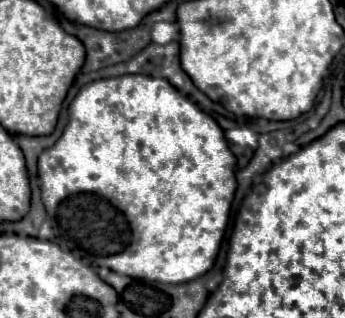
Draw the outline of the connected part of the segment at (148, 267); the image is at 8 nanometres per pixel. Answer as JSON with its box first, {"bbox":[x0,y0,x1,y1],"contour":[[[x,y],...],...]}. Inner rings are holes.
{"bbox":[38,74,236,284],"contour":[[[124,74],[116,78],[94,80],[82,86],[78,96],[70,104],[70,120],[68,120],[64,134],[52,148],[44,150],[38,158],[42,204],[48,212],[48,218],[58,228],[58,240],[64,248],[68,248],[88,266],[106,266],[122,276],[154,280],[154,282],[168,282],[168,284],[190,282],[206,274],[212,268],[216,252],[224,236],[224,228],[228,224],[228,212],[230,212],[230,204],[234,198],[234,190],[236,190],[234,168],[236,168],[236,158],[230,152],[224,132],[216,124],[216,120],[208,114],[202,114],[202,110],[194,102],[190,102],[186,96],[182,96],[168,80],[148,78],[144,74]]]}

